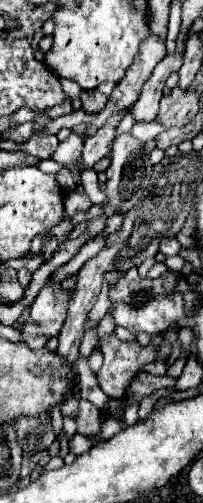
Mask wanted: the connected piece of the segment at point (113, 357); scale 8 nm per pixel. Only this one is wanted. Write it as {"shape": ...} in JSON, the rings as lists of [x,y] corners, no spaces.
{"shape":[[[115,334],[101,336],[99,346],[105,356],[105,362],[97,372],[97,380],[101,390],[109,398],[123,398],[125,388],[129,386],[133,376],[139,372],[141,362],[155,362],[155,356],[157,356],[155,346],[137,348],[135,342],[123,342]]]}

